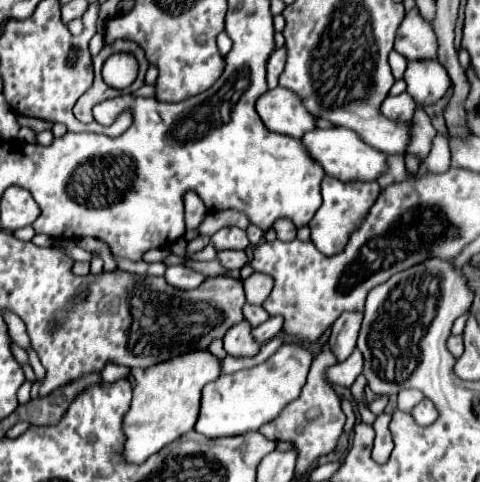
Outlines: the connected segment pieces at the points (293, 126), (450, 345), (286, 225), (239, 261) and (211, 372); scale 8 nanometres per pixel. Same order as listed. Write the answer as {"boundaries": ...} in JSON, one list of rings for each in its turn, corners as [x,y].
{"boundaries":[[[[279,86],[257,98],[257,114],[267,130],[287,134],[291,138],[301,138],[305,130],[315,128],[315,118],[305,110],[305,106],[301,106],[297,94]]],[[[459,334],[459,336],[449,336],[449,340],[447,340],[447,350],[455,356],[455,358],[459,358],[461,354],[463,354],[463,336]]],[[[283,220],[283,222],[275,222],[273,224],[273,228],[275,228],[275,232],[277,232],[277,238],[279,240],[293,240],[295,236],[297,236],[297,228],[293,226],[293,222],[289,222],[289,220]]],[[[221,250],[221,252],[217,252],[217,258],[219,258],[221,266],[227,270],[237,270],[247,264],[247,256],[243,250]]],[[[203,350],[161,362],[161,366],[151,366],[149,370],[131,370],[131,374],[135,378],[135,388],[131,408],[123,416],[125,442],[121,456],[127,464],[141,464],[151,454],[157,454],[161,448],[193,430],[197,422],[201,390],[207,382],[219,378],[219,358]]]]}

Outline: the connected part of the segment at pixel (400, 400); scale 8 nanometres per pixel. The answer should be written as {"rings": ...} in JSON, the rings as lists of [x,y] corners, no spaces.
{"rings":[[[401,390],[397,396],[397,408],[405,414],[411,414],[411,410],[423,400],[425,396],[419,390]]]}

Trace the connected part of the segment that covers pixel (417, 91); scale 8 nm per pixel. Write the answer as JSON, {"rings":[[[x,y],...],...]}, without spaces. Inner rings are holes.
{"rings":[[[409,60],[405,70],[407,92],[417,104],[437,102],[449,88],[451,80],[437,60]]]}

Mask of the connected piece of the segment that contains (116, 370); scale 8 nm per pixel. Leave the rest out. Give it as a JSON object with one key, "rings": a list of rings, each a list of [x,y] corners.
{"rings":[[[109,362],[109,364],[105,364],[101,376],[103,376],[105,382],[115,382],[115,380],[119,380],[119,378],[127,378],[127,376],[129,376],[129,368]]]}

